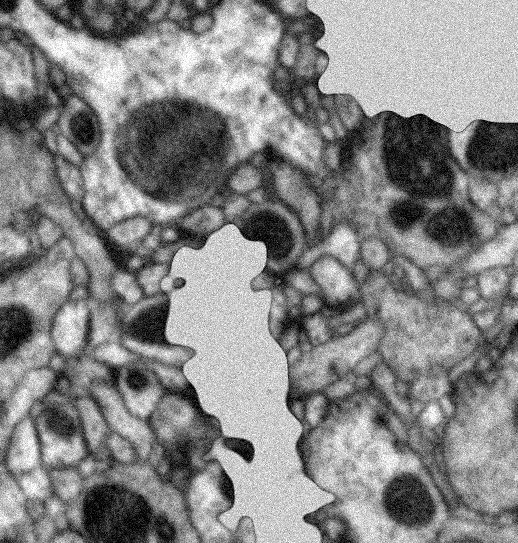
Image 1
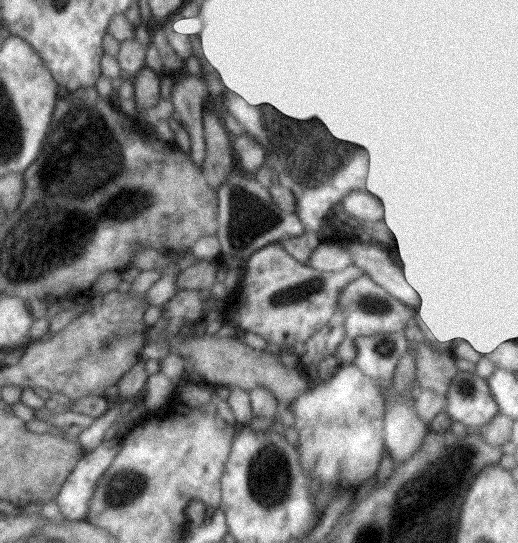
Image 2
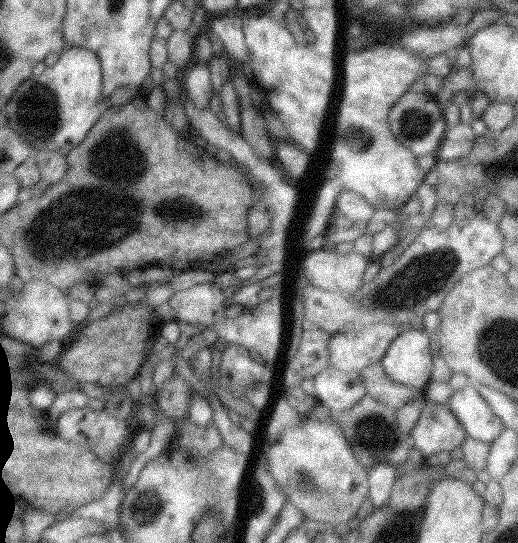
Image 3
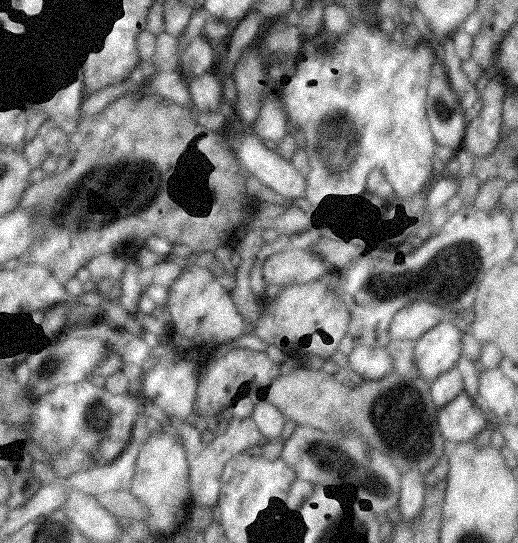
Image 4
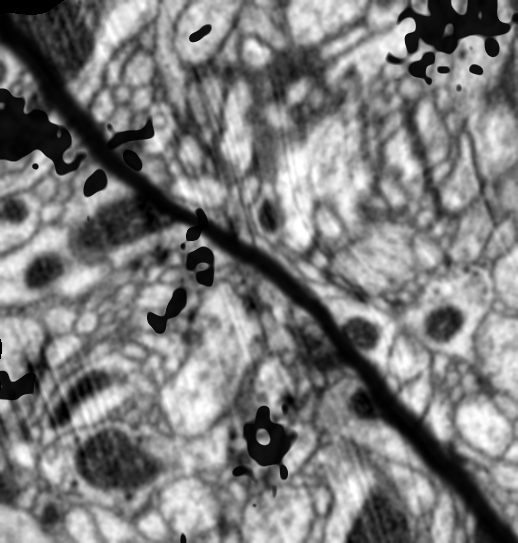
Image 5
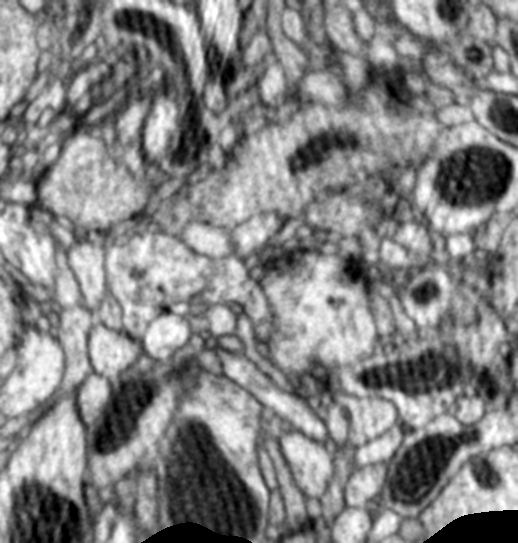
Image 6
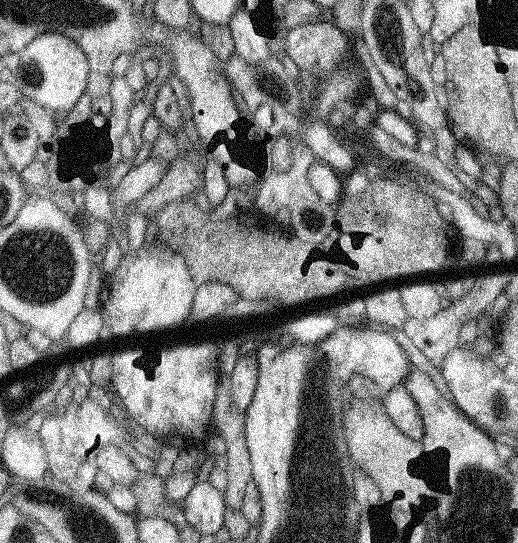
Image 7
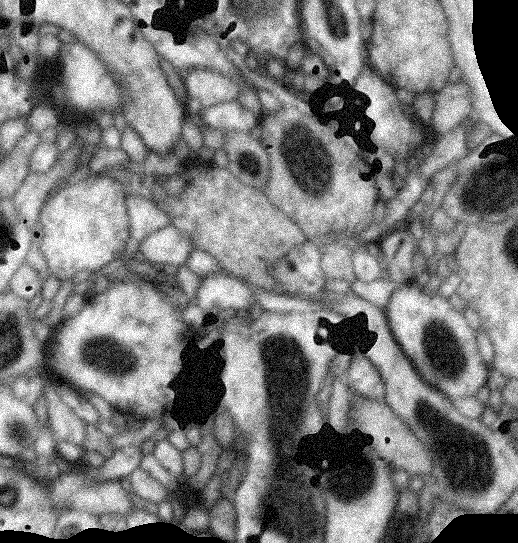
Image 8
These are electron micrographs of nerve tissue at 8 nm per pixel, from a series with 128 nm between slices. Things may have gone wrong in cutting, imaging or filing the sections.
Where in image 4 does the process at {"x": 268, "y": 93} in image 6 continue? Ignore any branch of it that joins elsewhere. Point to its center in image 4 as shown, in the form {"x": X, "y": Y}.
{"x": 207, "y": 92}

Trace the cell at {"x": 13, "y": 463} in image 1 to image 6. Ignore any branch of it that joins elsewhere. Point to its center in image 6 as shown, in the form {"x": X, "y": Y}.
{"x": 40, "y": 364}

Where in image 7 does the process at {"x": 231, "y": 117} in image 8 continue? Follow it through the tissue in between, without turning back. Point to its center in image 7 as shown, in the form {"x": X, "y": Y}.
{"x": 327, "y": 185}

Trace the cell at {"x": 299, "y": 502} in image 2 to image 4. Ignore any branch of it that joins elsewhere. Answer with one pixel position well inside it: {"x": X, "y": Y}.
{"x": 254, "y": 491}

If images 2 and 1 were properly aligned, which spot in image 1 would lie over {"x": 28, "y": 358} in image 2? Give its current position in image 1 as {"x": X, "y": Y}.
{"x": 472, "y": 327}

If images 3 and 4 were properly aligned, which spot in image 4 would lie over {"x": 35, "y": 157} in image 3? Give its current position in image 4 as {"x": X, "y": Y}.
{"x": 38, "y": 141}

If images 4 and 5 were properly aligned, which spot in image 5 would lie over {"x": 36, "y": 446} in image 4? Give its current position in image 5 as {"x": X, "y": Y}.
{"x": 54, "y": 488}

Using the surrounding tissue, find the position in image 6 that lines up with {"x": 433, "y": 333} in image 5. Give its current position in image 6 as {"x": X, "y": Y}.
{"x": 62, "y": 274}

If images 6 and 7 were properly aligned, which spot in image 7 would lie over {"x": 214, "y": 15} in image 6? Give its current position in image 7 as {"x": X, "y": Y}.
{"x": 265, "y": 74}

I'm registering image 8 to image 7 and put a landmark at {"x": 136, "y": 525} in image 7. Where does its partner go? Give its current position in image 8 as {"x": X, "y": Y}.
{"x": 108, "y": 477}

